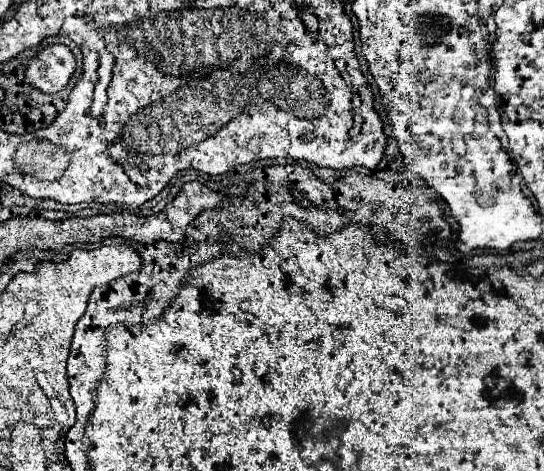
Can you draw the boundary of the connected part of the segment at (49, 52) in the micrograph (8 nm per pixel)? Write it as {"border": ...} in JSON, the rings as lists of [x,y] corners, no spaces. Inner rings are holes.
{"border":[[[48,44],[26,66],[26,82],[46,94],[60,92],[76,70],[74,54],[68,46]]]}

